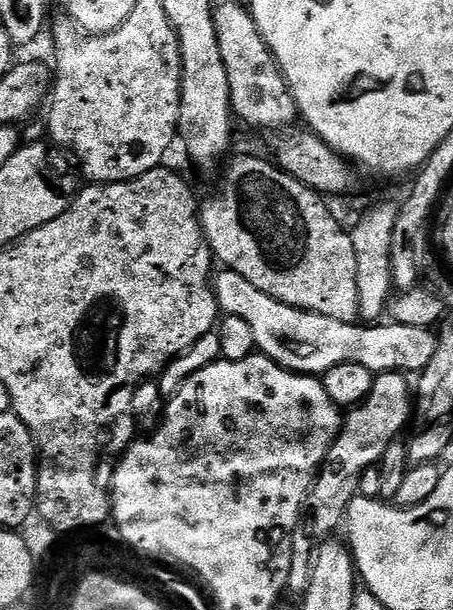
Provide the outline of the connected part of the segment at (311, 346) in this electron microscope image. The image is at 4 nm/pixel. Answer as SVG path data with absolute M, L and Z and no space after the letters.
M224 268L215 275L217 307L224 314L237 314L250 324L256 350L273 358L278 365L297 374L322 376L343 362L357 362L370 368L373 375L389 372L421 372L434 356L437 335L426 326L407 326L389 321L384 324L357 324L334 320L330 316L304 310L254 288L238 272Z

